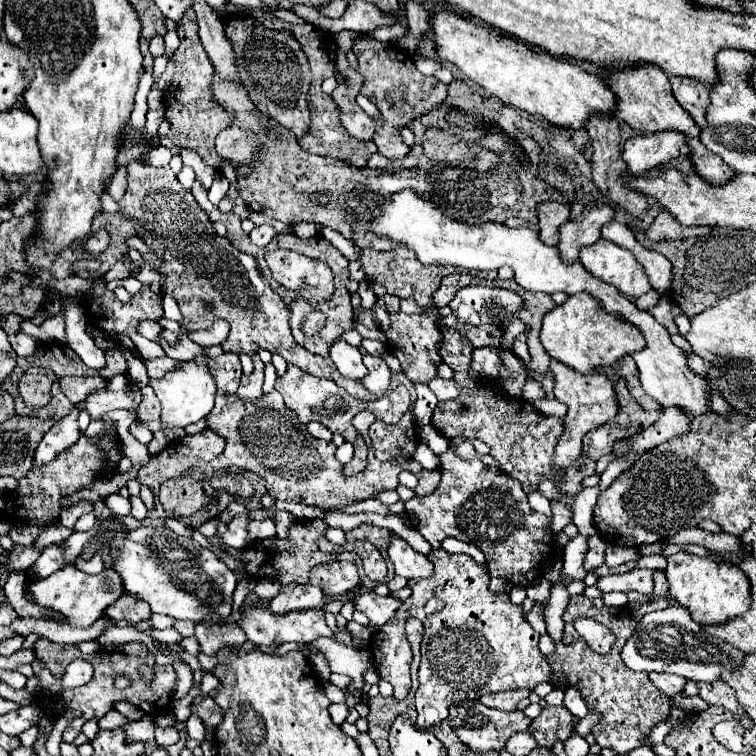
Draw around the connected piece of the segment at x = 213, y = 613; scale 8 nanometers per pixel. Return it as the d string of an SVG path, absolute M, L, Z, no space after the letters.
M139 527L137 531L127 531L125 539L123 531L117 529L111 539L111 555L115 557L115 571L123 575L127 593L147 601L153 613L193 621L195 625L223 625L231 615L237 577L197 541L179 537L167 527Z

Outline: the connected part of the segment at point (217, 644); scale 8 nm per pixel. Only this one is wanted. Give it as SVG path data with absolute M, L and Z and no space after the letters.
M225 623L223 627L197 627L195 637L199 639L201 651L205 655L217 655L225 647L241 647L247 637L237 623Z

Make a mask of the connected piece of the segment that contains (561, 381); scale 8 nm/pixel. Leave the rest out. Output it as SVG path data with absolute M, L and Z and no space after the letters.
M551 359L549 369L555 375L555 397L567 405L565 431L559 437L557 445L555 445L555 453L553 453L553 459L551 459L551 471L559 479L559 477L565 475L567 467L577 457L581 457L581 439L583 439L583 435L589 429L613 419L617 415L617 401L615 401L613 383L607 379L605 373L593 371L589 375L583 375L583 373L577 373L575 369L571 369L571 367L565 367L563 363L557 363L557 359Z

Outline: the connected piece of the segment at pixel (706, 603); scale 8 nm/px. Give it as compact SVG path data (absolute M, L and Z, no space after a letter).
M677 553L667 557L665 573L671 585L671 597L679 605L687 607L701 625L723 625L739 615L745 615L751 607L751 583L737 565L715 563L691 553Z

